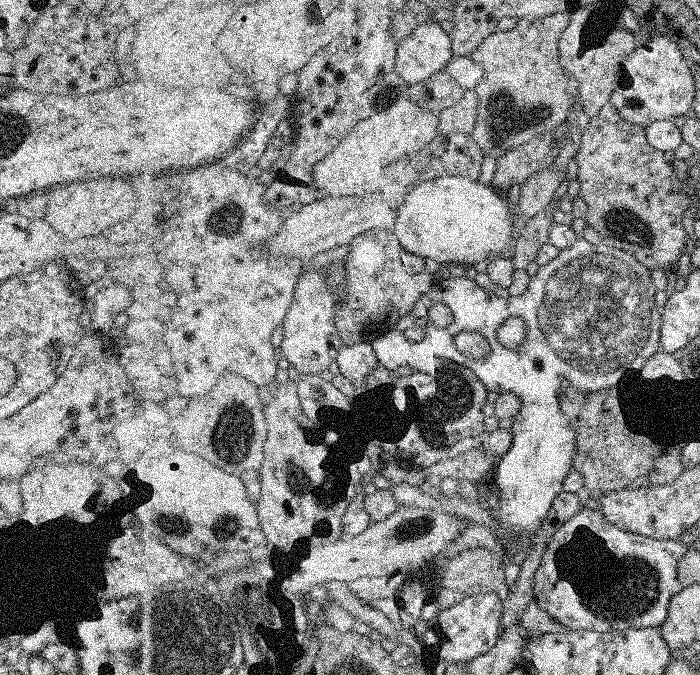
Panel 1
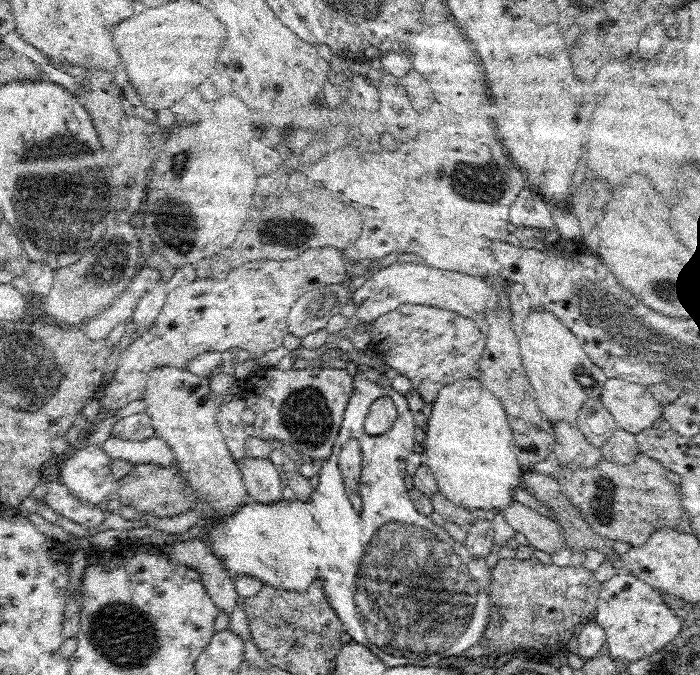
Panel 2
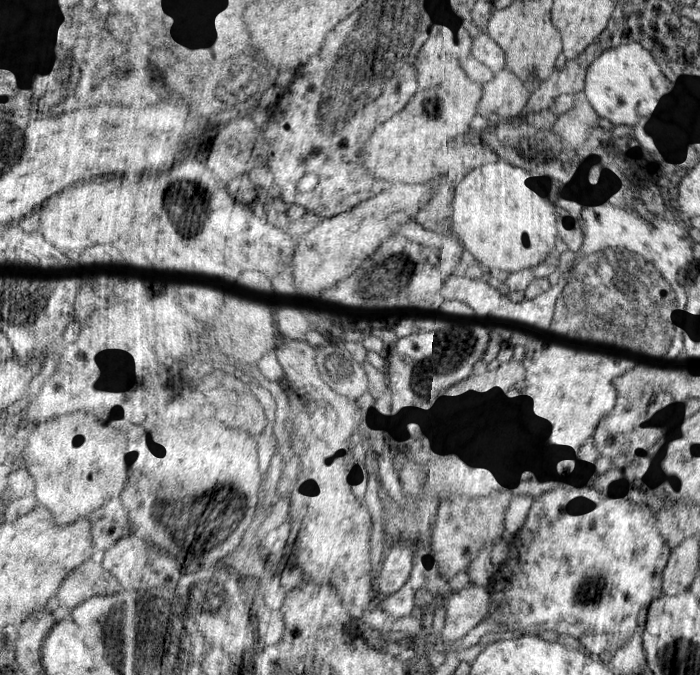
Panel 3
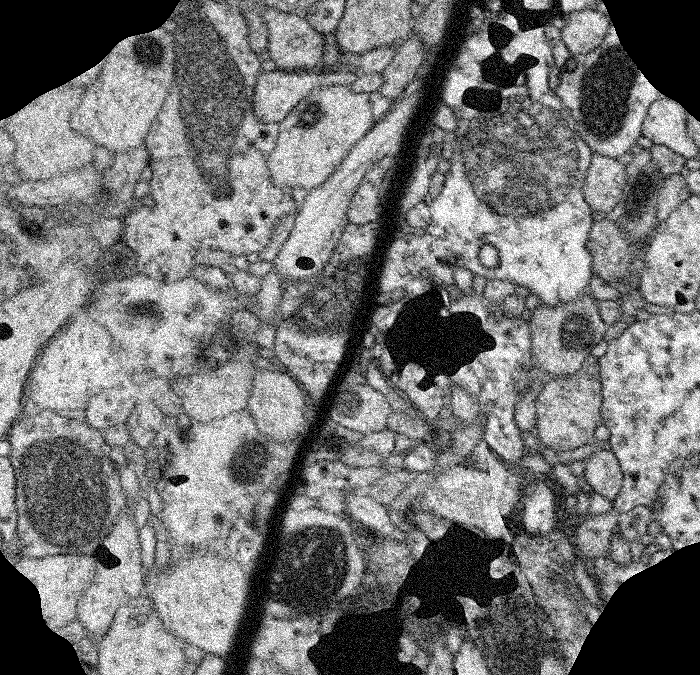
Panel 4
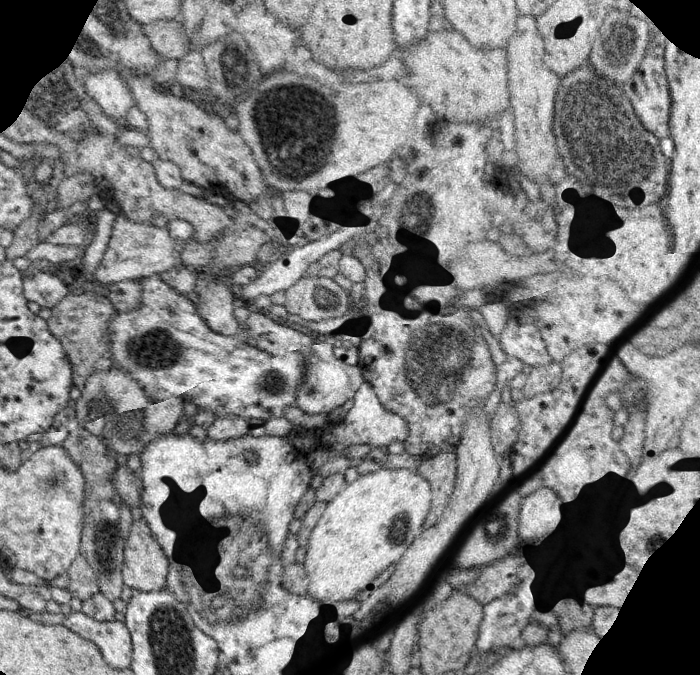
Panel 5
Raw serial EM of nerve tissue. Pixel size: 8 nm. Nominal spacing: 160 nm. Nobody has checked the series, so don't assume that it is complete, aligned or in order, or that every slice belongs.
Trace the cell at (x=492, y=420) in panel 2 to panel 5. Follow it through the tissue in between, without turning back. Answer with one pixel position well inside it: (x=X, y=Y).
(x=362, y=530)

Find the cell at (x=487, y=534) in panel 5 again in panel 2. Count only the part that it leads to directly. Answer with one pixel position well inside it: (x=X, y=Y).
(x=562, y=376)

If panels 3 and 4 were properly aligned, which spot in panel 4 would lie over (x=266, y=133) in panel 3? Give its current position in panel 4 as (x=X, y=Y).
(x=169, y=219)

